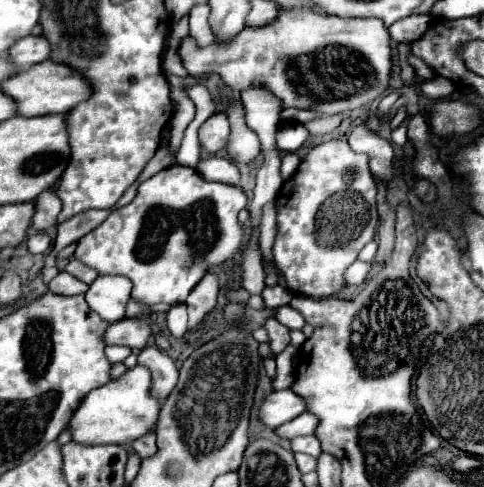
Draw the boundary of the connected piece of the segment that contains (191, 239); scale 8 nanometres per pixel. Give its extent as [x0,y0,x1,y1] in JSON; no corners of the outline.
[74,164,248,306]

